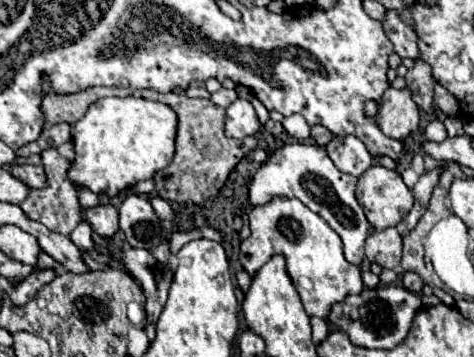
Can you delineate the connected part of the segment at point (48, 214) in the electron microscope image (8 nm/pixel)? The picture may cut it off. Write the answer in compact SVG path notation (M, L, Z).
M48 148L42 152L42 166L46 170L48 176L48 186L44 190L34 190L28 194L28 198L20 204L20 208L32 218L42 222L46 228L60 232L60 234L70 234L76 224L82 222L82 208L78 204L78 192L72 180L68 180L68 168L72 166L72 162L64 156L58 154L56 148Z

